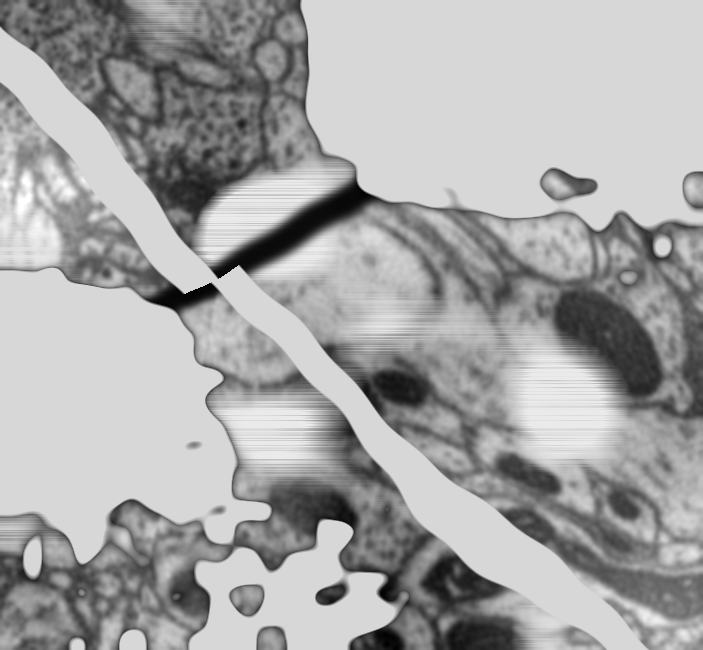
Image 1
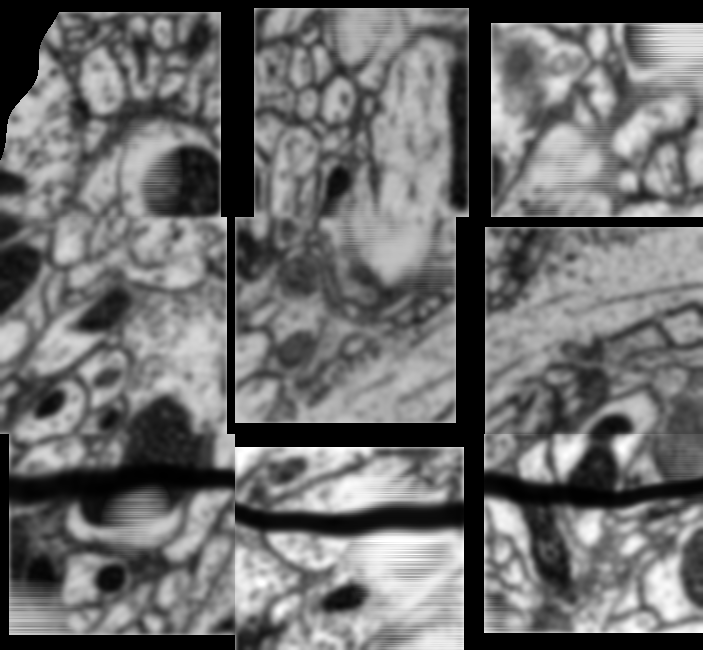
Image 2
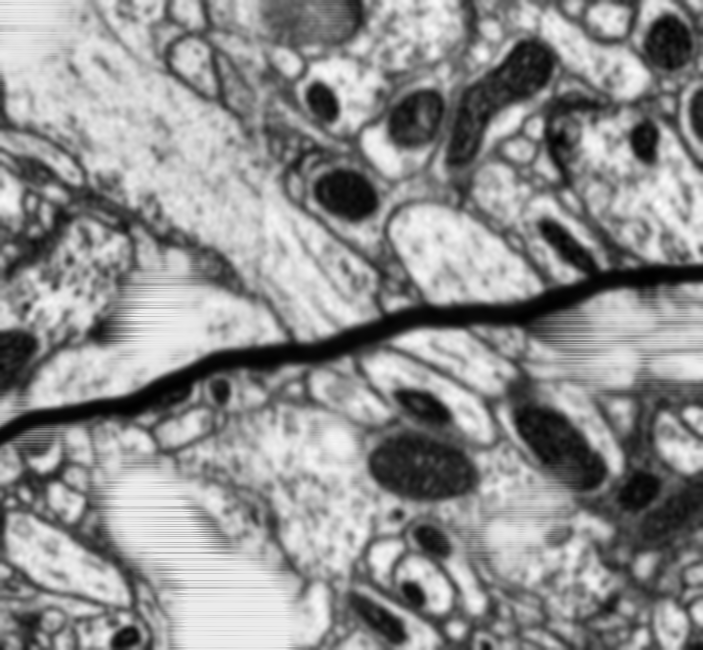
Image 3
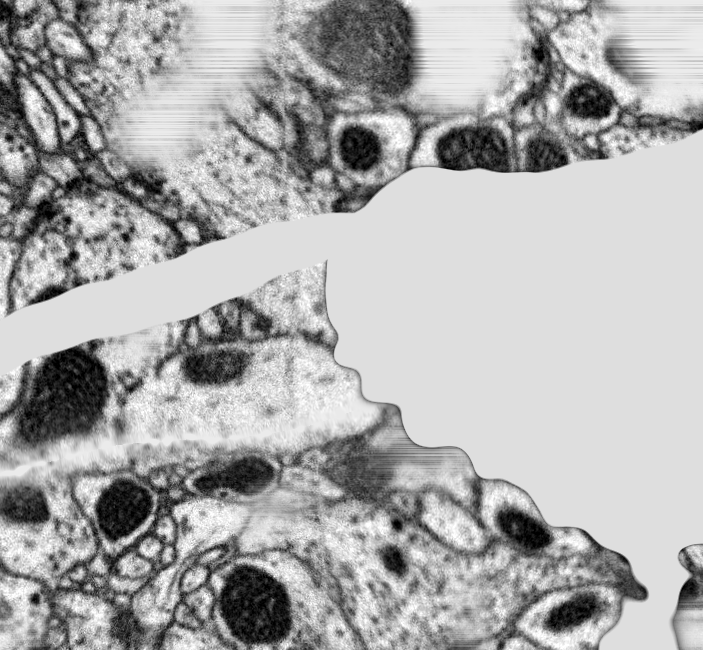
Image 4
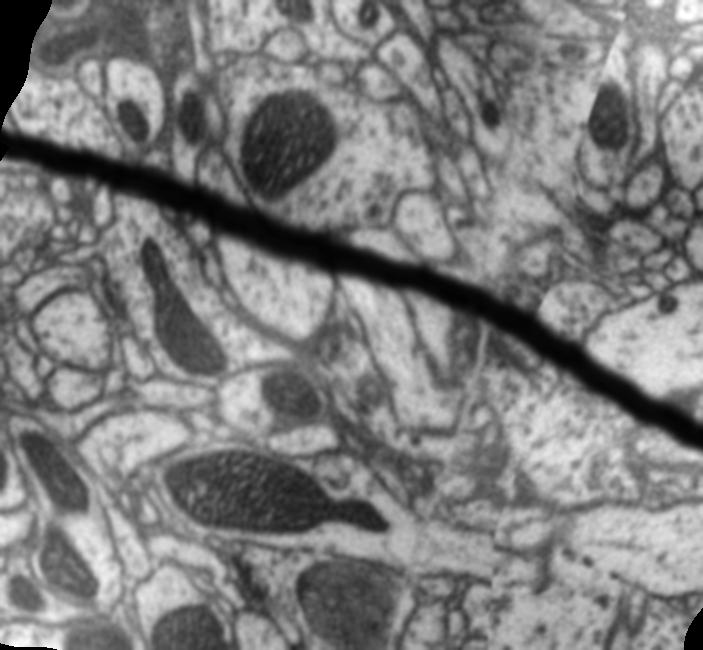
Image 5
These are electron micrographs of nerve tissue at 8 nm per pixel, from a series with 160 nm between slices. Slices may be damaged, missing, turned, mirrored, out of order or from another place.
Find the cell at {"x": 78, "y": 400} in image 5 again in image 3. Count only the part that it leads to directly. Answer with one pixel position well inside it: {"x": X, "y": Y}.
{"x": 616, "y": 68}

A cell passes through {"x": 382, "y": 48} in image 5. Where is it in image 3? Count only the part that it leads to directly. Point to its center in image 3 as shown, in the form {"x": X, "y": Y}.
{"x": 383, "y": 556}

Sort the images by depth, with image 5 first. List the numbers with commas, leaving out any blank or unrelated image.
5, 2, 3, 4, 1

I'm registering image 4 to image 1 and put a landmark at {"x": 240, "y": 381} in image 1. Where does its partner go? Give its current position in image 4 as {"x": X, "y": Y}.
{"x": 299, "y": 451}

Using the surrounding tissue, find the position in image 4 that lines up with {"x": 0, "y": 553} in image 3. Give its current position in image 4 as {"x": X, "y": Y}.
{"x": 67, "y": 632}

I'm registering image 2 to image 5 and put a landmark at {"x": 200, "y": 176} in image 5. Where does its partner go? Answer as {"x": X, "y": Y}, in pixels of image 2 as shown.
{"x": 182, "y": 506}

